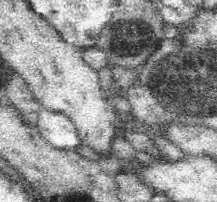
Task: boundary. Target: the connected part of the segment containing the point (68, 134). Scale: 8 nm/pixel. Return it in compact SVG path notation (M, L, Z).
M42 107L37 118L40 134L54 148L70 150L82 146L76 125L64 113Z

